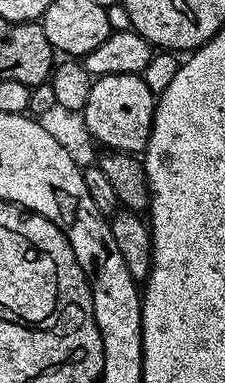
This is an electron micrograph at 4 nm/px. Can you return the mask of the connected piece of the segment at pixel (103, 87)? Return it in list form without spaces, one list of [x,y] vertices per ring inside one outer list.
[[[138,73],[96,77],[91,82],[89,103],[85,103],[81,120],[91,132],[92,139],[104,145],[104,150],[139,155],[147,147],[156,100],[156,94],[145,87],[143,78]]]

